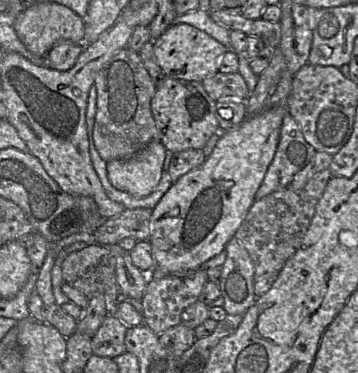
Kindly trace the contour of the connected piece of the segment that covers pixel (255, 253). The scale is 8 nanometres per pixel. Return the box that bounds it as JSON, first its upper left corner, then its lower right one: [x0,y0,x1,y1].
[234,168,331,281]

